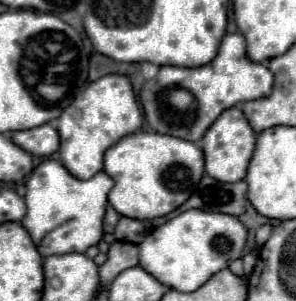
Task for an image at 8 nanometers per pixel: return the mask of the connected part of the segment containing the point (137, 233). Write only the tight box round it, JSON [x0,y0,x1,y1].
[114,217,146,243]

